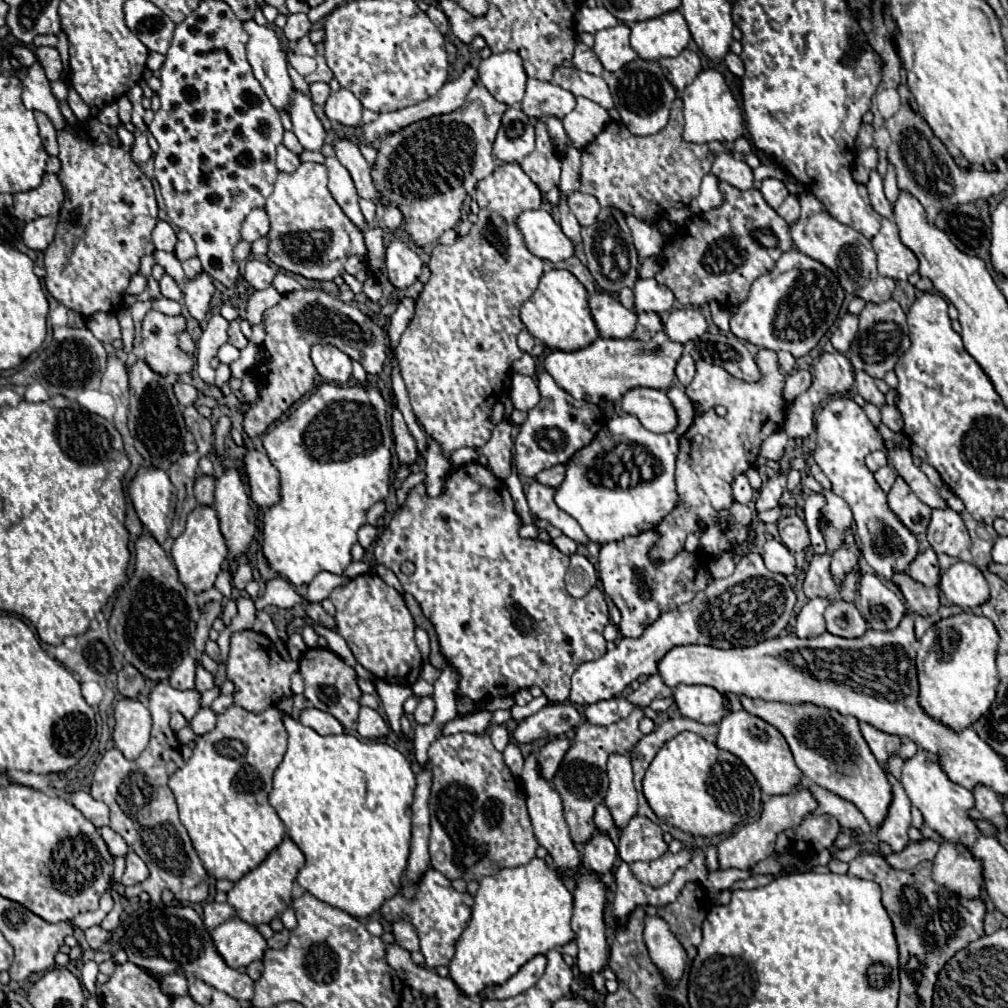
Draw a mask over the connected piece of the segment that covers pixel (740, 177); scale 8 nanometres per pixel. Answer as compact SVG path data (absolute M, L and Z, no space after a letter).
M719 153L713 161L713 175L717 175L721 181L731 183L737 189L749 189L753 185L753 171L751 167L741 161L735 159L733 153Z

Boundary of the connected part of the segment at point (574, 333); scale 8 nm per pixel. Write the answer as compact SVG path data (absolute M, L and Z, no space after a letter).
M551 269L543 273L539 287L521 307L521 321L525 323L527 331L535 339L543 341L549 349L559 349L567 353L589 347L599 337L599 329L595 327L587 303L587 289L577 281L575 275L563 269Z

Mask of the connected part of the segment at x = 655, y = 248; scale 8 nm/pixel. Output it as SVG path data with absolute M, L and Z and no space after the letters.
M627 215L627 225L633 231L633 241L635 241L635 249L639 253L641 259L649 259L661 253L665 239L661 237L659 229L655 225L643 223L639 219L635 219L633 215Z

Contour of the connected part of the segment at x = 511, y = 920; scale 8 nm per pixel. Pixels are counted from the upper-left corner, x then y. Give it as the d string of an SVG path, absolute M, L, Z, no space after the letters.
M539 857L523 867L499 869L495 875L483 877L471 921L459 937L455 957L449 963L451 979L469 997L475 997L485 985L505 983L535 955L545 955L549 949L563 947L575 939L569 923L571 909L573 893L567 879Z

